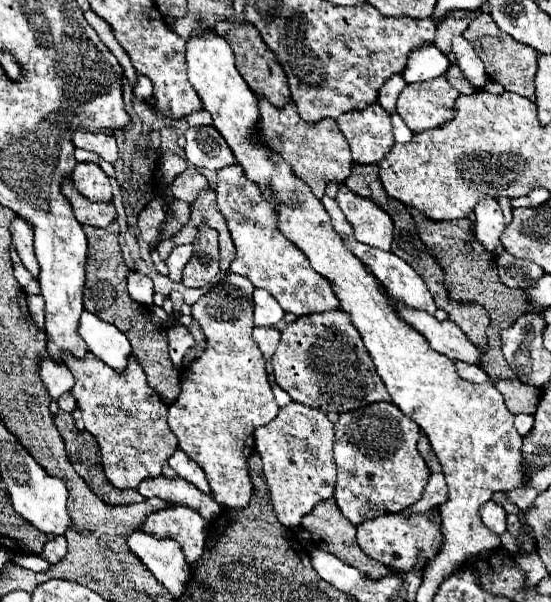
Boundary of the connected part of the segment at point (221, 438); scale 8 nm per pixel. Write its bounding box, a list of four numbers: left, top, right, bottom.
[168,272,278,510]

